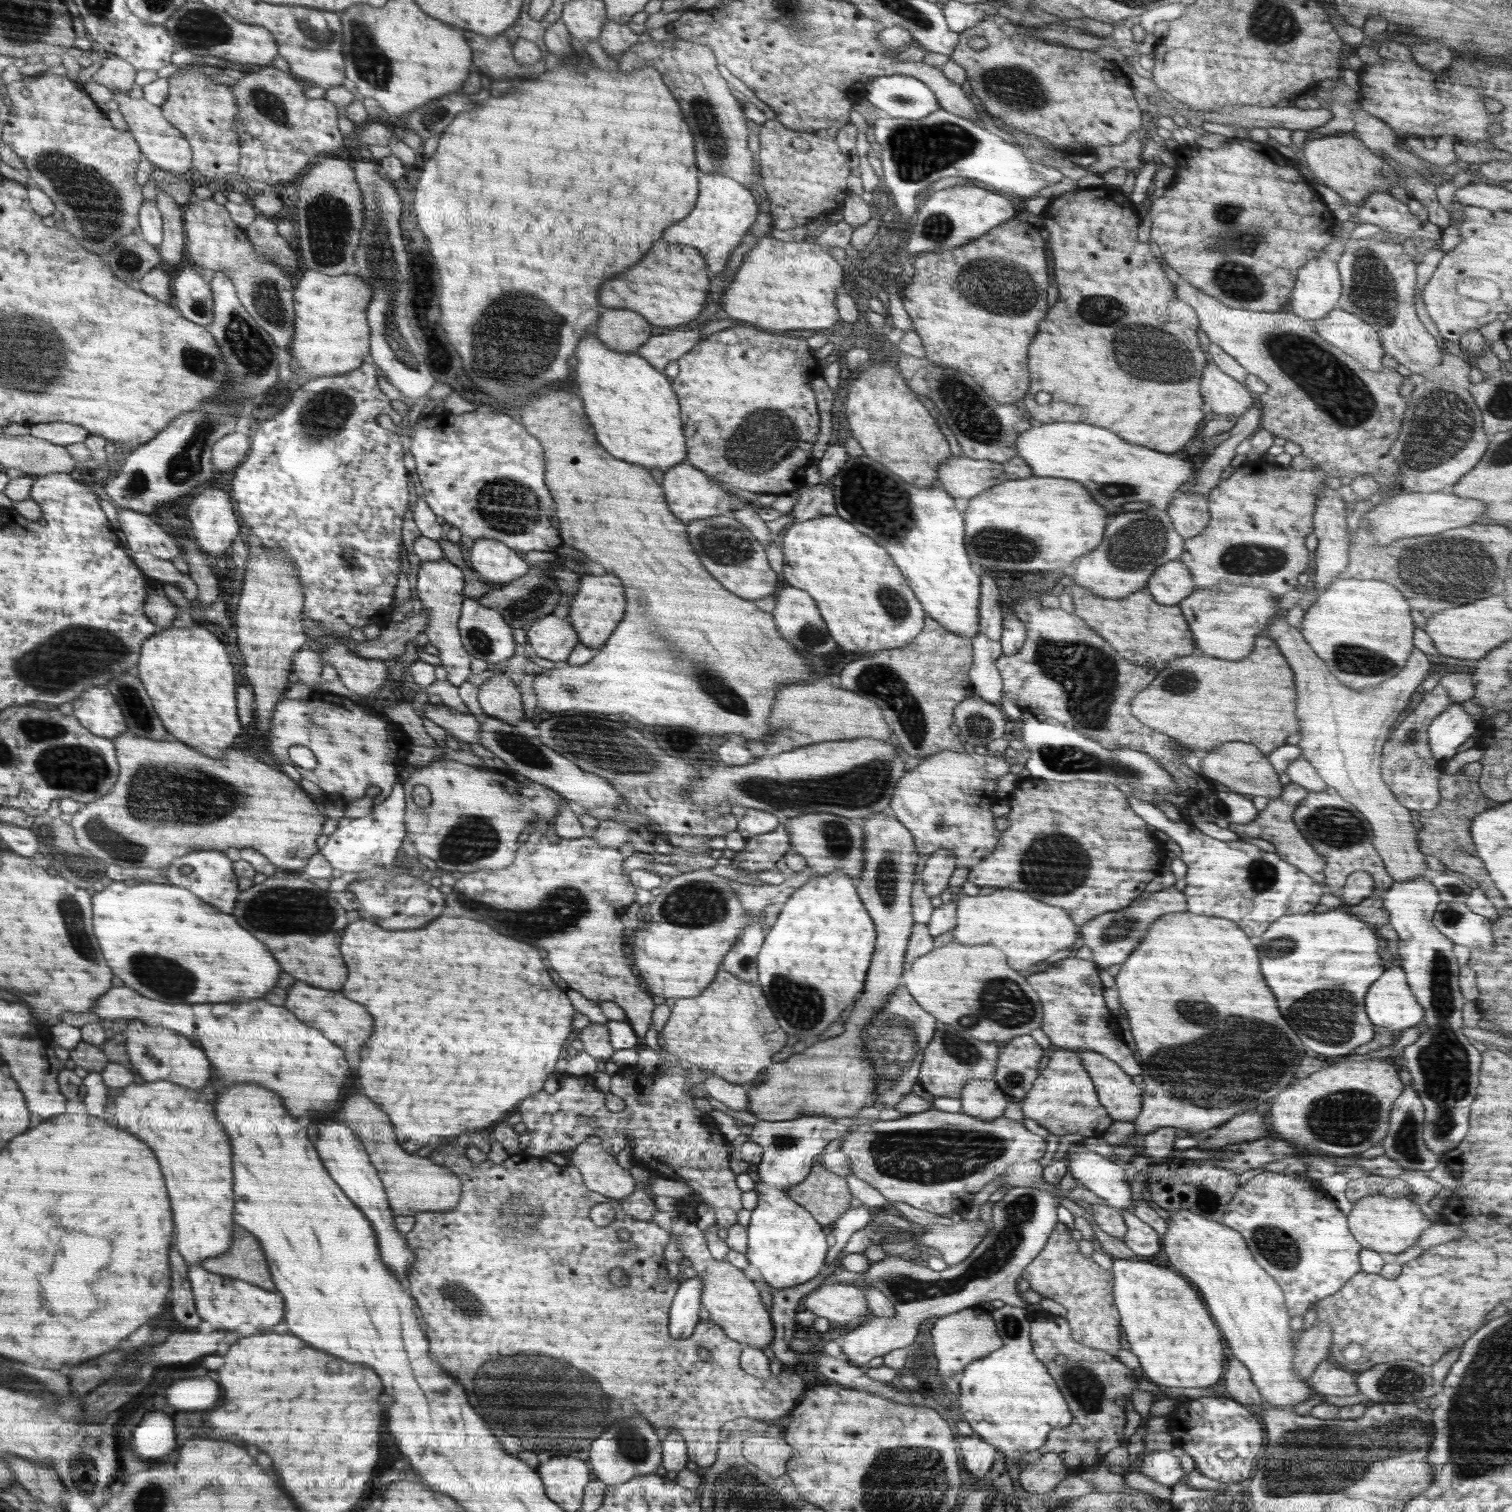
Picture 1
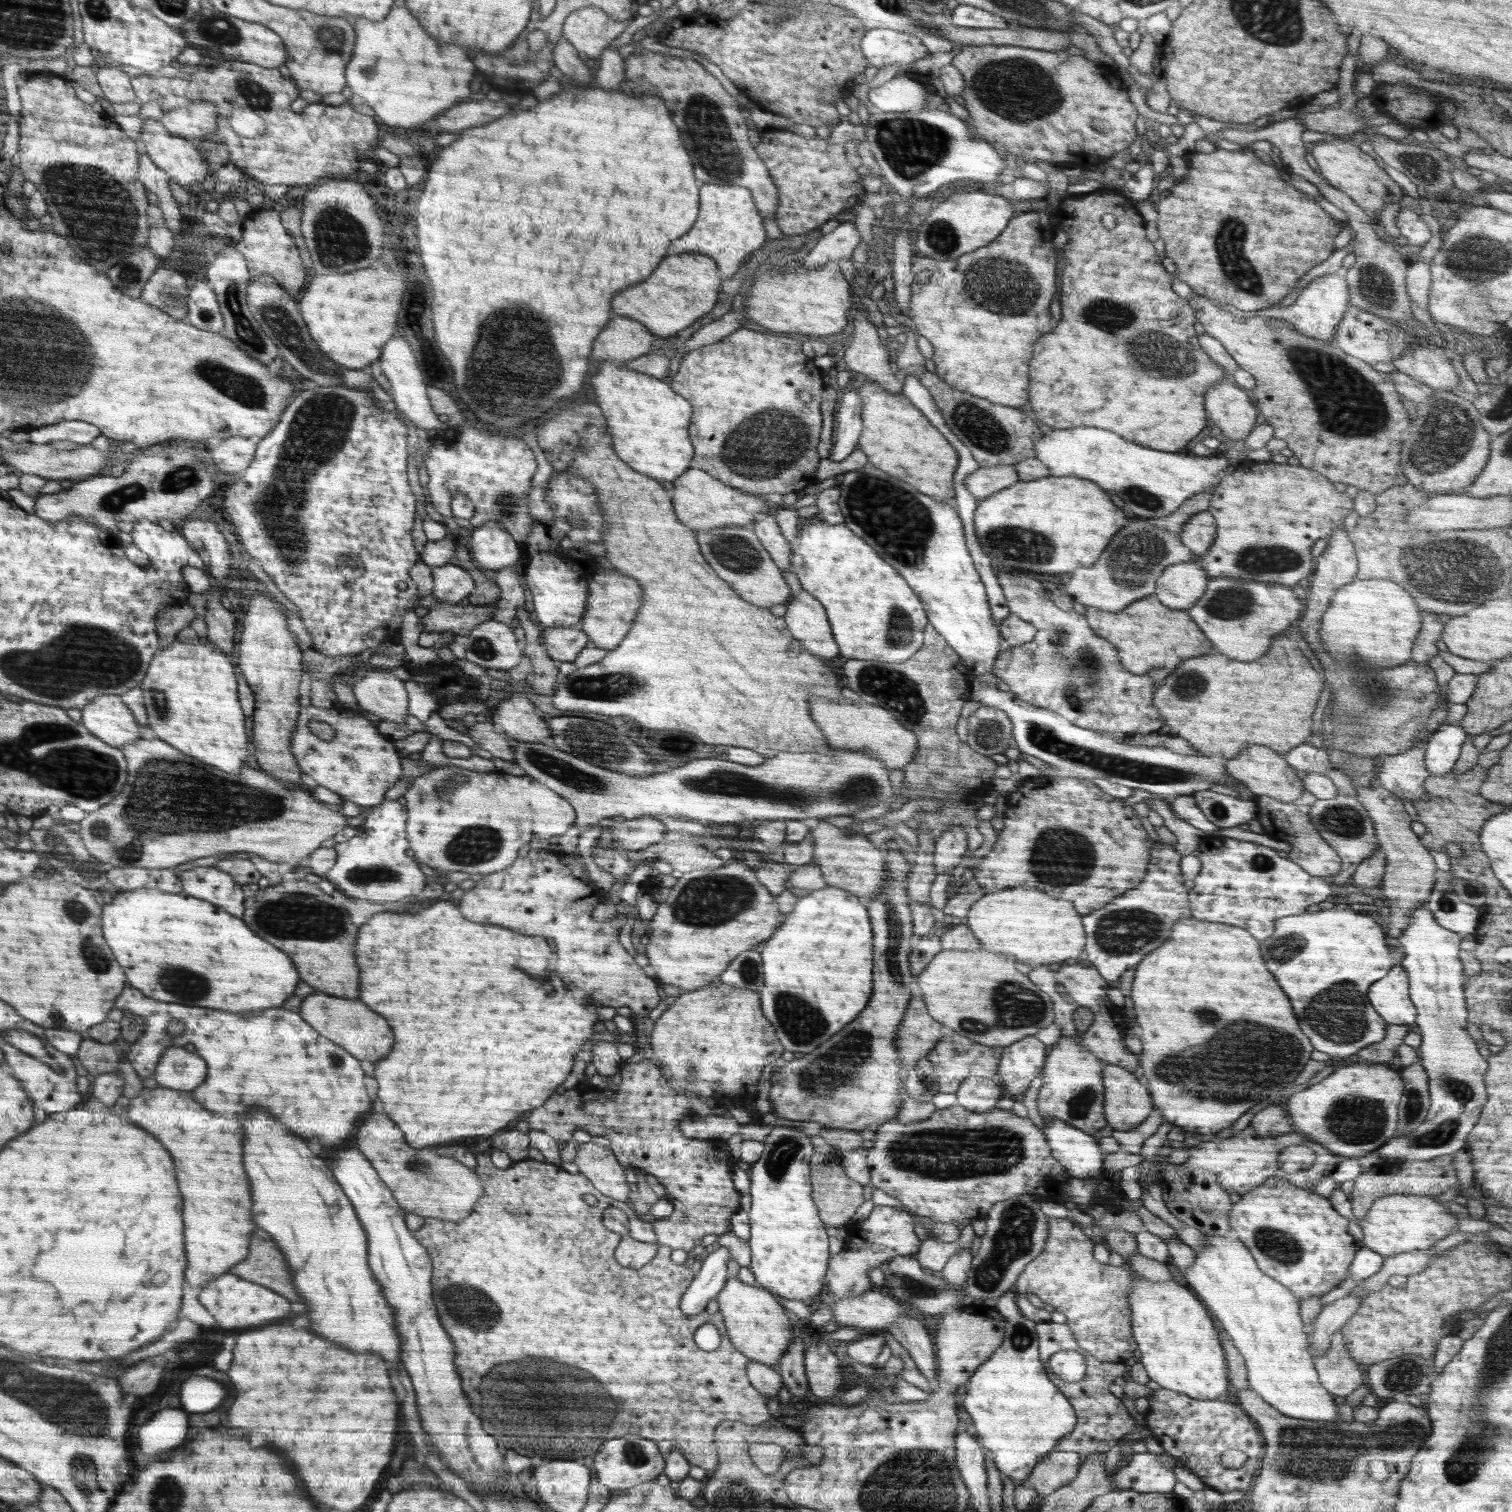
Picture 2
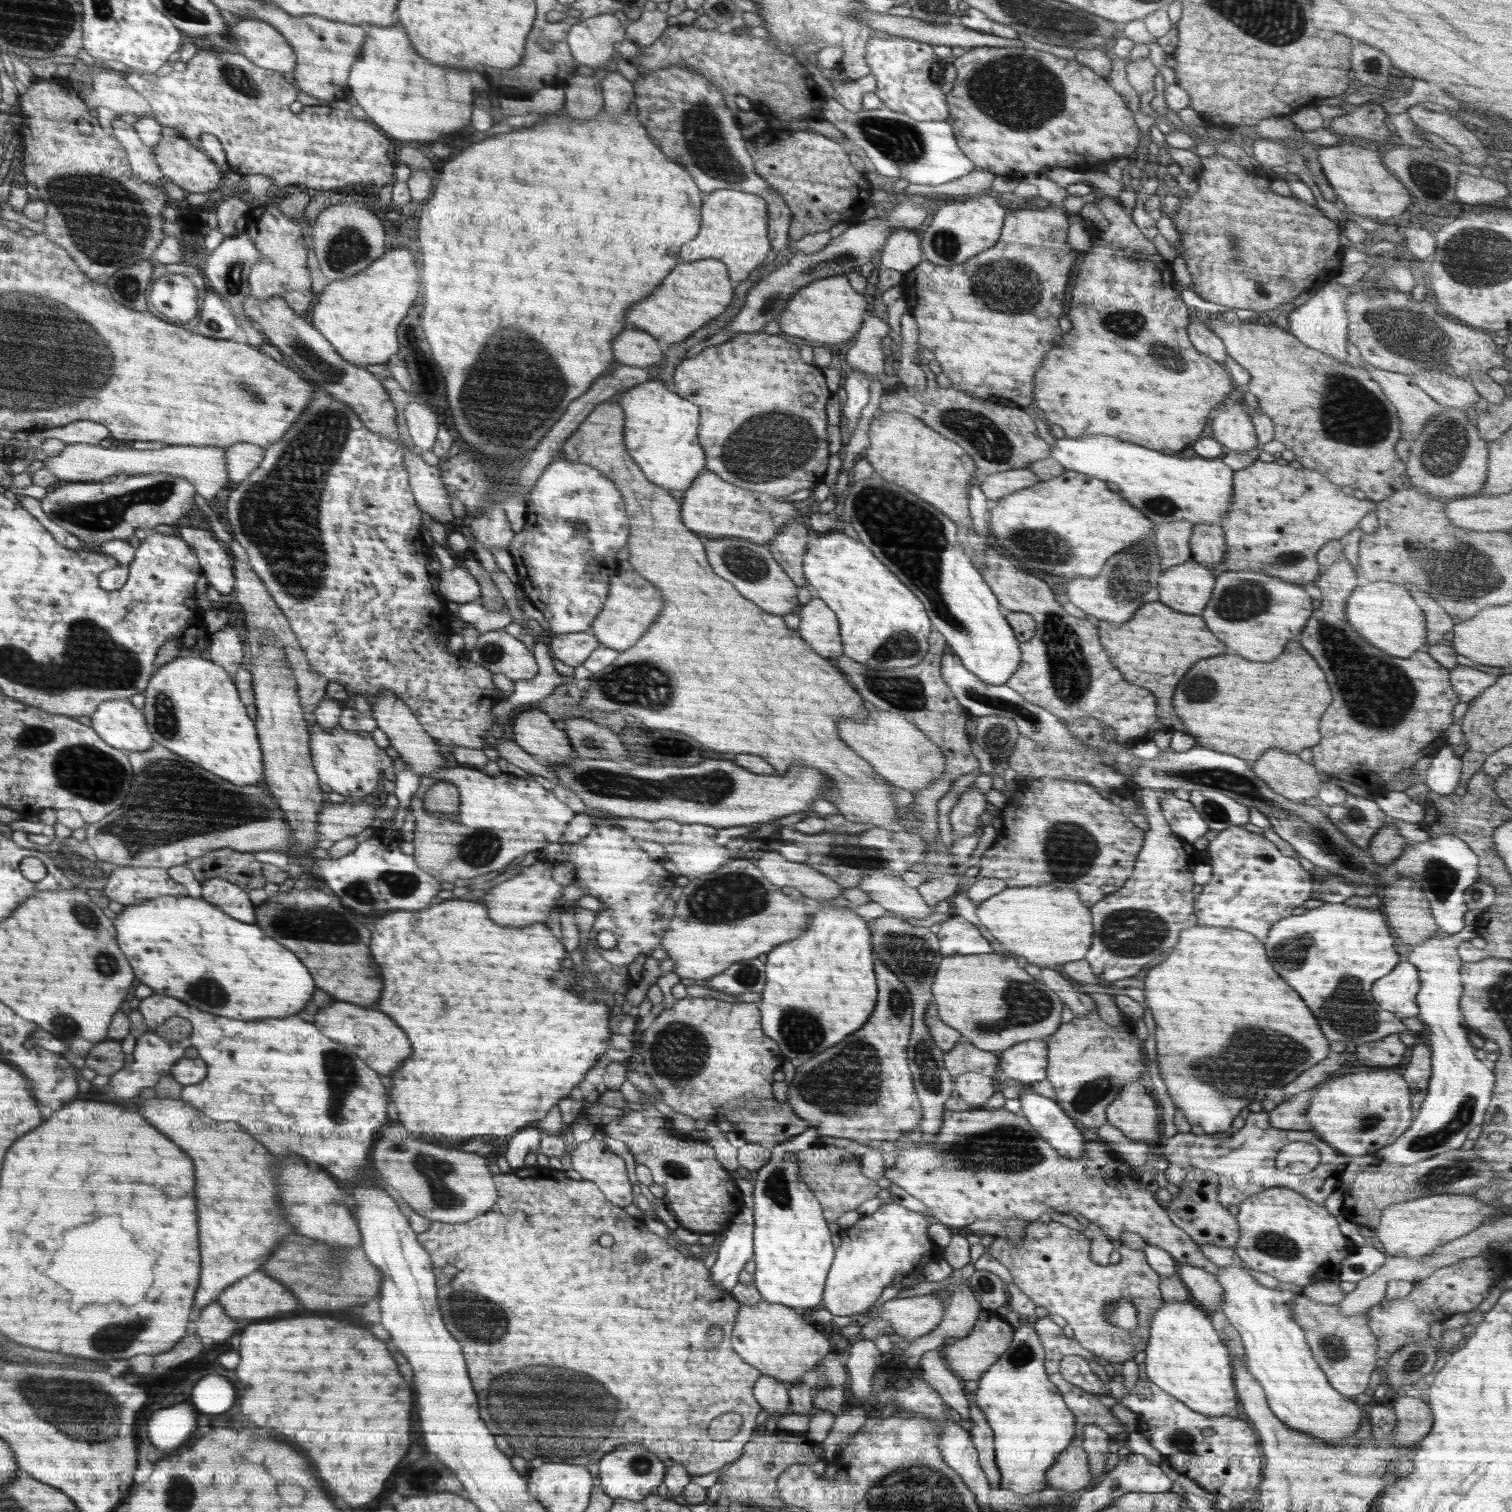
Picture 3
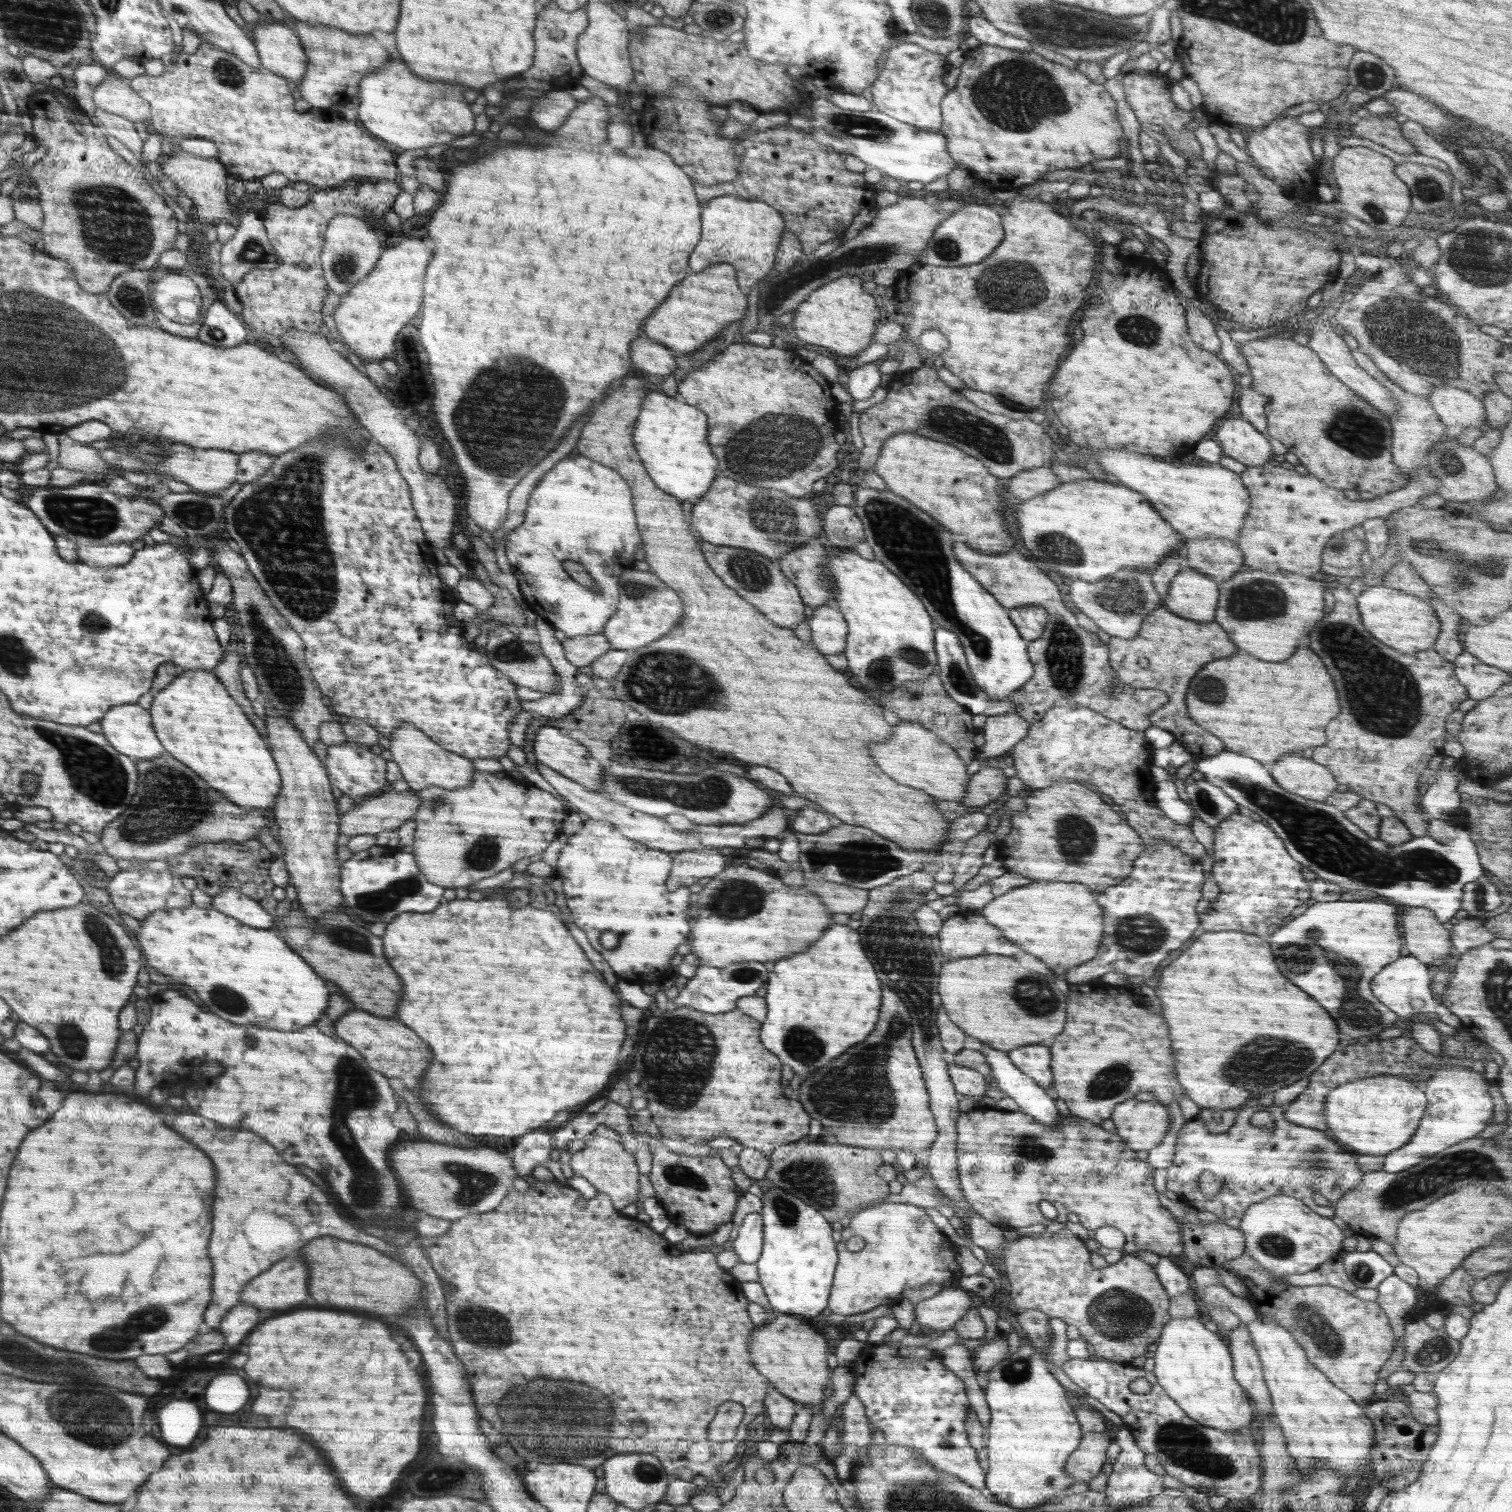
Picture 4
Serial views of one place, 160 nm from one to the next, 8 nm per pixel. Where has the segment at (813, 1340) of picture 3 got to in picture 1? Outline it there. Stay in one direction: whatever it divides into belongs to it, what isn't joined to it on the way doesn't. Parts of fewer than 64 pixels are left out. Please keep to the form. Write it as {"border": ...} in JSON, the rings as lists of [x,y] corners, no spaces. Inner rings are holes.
{"border":[[[677,1208],[671,1212],[656,1213],[653,1221],[670,1234],[671,1232],[674,1234],[682,1254],[686,1256],[685,1262],[702,1280],[704,1289],[702,1289],[701,1306],[710,1313],[710,1321],[720,1326],[728,1338],[763,1350],[771,1344],[774,1328],[755,1283],[745,1276],[743,1270],[735,1268],[728,1261],[716,1261],[707,1248],[705,1236],[698,1229],[696,1220],[687,1216],[688,1214],[680,1214]]]}

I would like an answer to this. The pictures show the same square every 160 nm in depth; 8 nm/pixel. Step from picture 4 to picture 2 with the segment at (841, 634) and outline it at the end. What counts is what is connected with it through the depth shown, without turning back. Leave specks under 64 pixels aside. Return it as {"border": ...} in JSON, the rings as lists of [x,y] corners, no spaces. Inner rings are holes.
{"border":[[[803,590],[800,594],[792,595],[786,606],[783,619],[787,622],[788,630],[810,654],[822,658],[839,656],[839,646],[834,642],[824,606],[819,600]]]}

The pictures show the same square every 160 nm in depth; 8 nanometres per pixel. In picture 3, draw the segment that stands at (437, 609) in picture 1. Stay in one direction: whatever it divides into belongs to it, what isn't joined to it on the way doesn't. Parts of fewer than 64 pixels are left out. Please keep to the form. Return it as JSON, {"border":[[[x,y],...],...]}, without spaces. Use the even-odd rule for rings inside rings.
{"border":[[[466,568],[440,571],[440,592],[449,601],[466,604],[481,598],[482,587],[478,579]]]}

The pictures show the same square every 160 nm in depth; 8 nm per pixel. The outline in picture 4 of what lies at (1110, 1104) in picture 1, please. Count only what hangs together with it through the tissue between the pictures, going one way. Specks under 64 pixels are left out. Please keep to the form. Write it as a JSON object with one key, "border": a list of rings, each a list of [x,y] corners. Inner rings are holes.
{"border":[[[1138,1100],[1117,1104],[1110,1119],[1115,1124],[1117,1135],[1132,1150],[1156,1148],[1164,1140],[1171,1124],[1167,1105]]]}

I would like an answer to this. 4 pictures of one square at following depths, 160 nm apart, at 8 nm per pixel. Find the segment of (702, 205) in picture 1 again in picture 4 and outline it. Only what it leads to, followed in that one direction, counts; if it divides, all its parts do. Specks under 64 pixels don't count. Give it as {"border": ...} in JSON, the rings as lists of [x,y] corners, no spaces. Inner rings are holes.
{"border":[[[726,194],[705,204],[703,210],[703,238],[692,254],[692,270],[700,272],[708,266],[724,263],[737,270],[738,286],[746,292],[760,285],[775,265],[775,254],[785,230],[785,220],[768,203]]]}

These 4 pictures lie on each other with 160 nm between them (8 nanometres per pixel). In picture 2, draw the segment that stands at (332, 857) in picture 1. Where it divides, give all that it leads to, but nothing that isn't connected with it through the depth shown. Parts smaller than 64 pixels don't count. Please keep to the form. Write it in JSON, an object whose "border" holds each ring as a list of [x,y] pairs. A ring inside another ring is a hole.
{"border":[[[403,800],[383,802],[369,808],[364,824],[356,827],[358,834],[344,843],[335,844],[336,862],[323,874],[323,878],[348,896],[380,906],[398,905],[400,900],[412,900],[412,896],[424,890],[430,873],[414,858],[404,854],[408,850],[407,830],[404,828],[407,828],[406,818],[409,814]]]}

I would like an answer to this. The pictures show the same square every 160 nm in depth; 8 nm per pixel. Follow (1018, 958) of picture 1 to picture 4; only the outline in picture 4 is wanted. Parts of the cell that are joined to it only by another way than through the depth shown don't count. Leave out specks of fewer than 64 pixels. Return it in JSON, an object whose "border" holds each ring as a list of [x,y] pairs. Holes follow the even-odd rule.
{"border":[[[1042,882],[1010,889],[994,897],[979,912],[1024,952],[1034,954],[1048,966],[1072,968],[1098,954],[1102,942],[1103,914],[1088,886],[1066,882]]]}

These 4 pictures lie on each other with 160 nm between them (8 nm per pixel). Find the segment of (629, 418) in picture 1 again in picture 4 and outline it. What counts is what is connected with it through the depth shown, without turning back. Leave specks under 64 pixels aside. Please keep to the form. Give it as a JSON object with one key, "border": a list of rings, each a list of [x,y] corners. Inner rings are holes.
{"border":[[[654,388],[646,395],[643,408],[635,425],[635,449],[660,490],[679,498],[696,502],[711,488],[718,475],[718,459],[708,446],[706,414],[684,403],[681,398],[672,398]]]}

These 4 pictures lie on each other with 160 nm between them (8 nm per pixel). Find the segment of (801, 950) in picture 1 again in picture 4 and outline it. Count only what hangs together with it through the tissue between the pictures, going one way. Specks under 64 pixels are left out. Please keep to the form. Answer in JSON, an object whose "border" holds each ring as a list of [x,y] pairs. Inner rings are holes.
{"border":[[[830,926],[820,942],[814,942],[810,950],[788,960],[777,960],[774,970],[769,972],[767,984],[767,1018],[760,1030],[762,1044],[800,1078],[810,1078],[830,1060],[842,1056],[850,1046],[862,1042],[878,1022],[882,986],[872,962],[860,946],[860,934],[848,926]]]}

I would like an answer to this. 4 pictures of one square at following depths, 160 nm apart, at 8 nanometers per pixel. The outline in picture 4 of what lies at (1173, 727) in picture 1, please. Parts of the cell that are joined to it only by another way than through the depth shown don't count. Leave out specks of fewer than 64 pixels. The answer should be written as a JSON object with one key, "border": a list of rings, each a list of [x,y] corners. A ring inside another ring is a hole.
{"border":[[[1310,648],[1296,650],[1286,662],[1260,662],[1244,650],[1238,650],[1238,654],[1230,658],[1206,664],[1200,674],[1192,678],[1185,701],[1189,717],[1198,726],[1222,738],[1226,750],[1248,754],[1262,764],[1276,762],[1290,752],[1322,746],[1326,742],[1324,726],[1328,726],[1328,722],[1340,714],[1334,682],[1320,658]]]}

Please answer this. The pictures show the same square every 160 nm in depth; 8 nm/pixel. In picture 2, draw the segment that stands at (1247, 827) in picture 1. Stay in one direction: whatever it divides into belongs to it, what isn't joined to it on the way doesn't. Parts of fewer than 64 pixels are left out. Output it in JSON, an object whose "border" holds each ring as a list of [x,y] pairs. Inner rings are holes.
{"border":[[[1304,790],[1304,793],[1290,803],[1279,802],[1269,797],[1255,797],[1257,807],[1262,810],[1266,834],[1280,842],[1287,842],[1292,846],[1292,851],[1288,852],[1289,859],[1299,864],[1308,874],[1312,876],[1333,876],[1341,869],[1341,858],[1337,852],[1318,834],[1309,817],[1310,807],[1316,802],[1316,798]]]}

